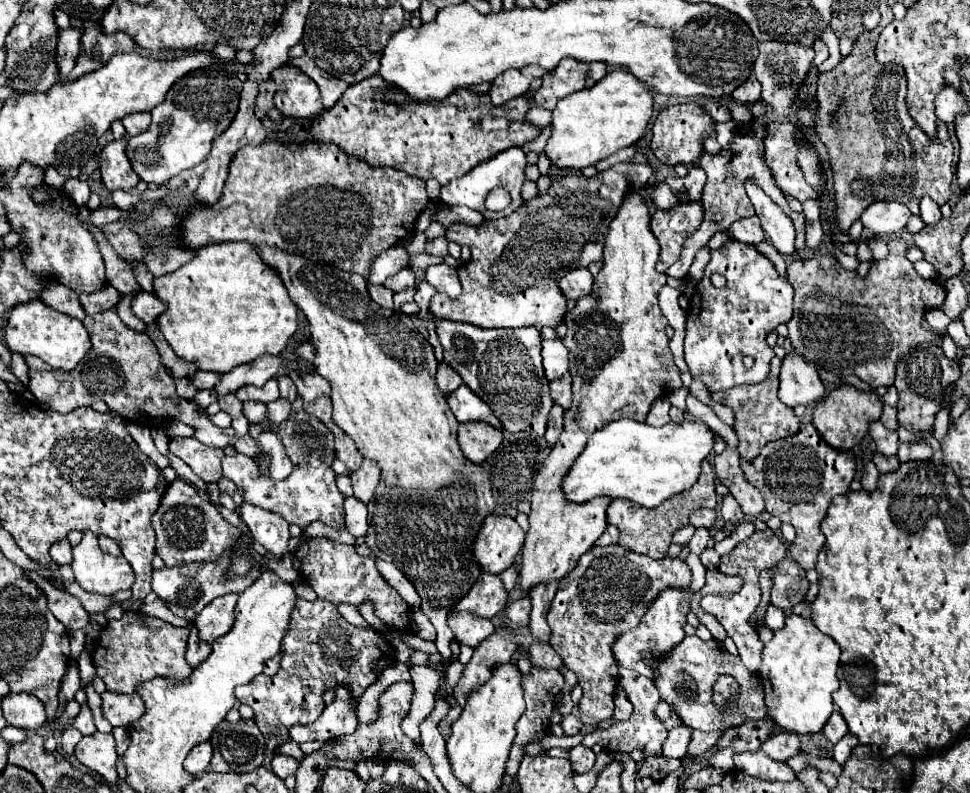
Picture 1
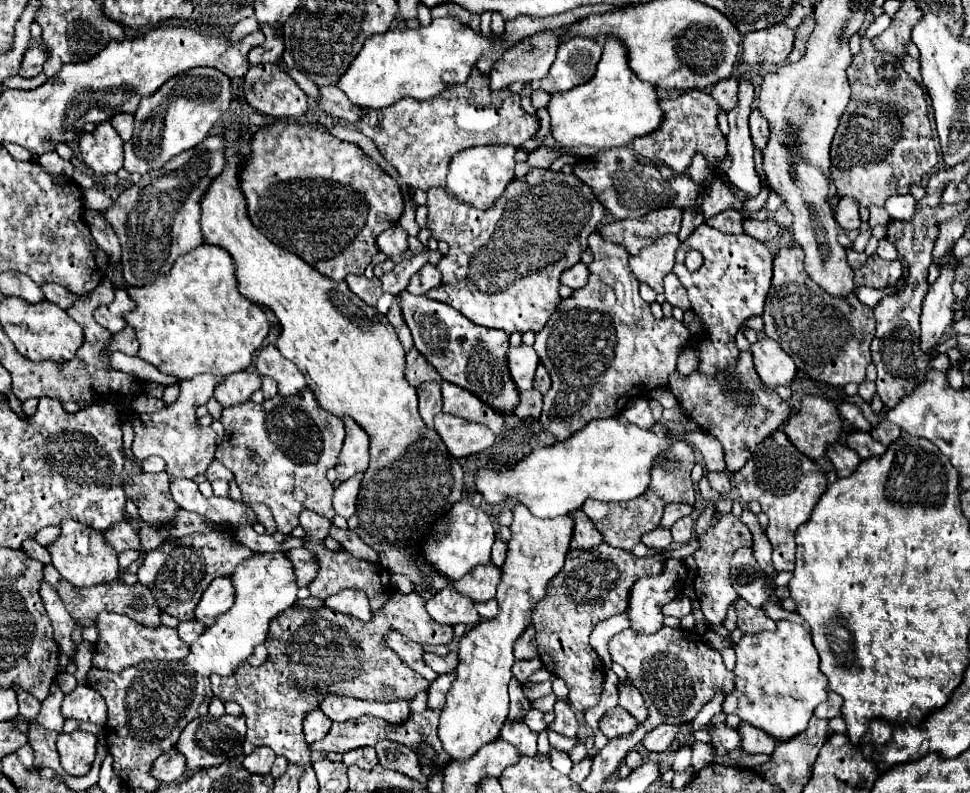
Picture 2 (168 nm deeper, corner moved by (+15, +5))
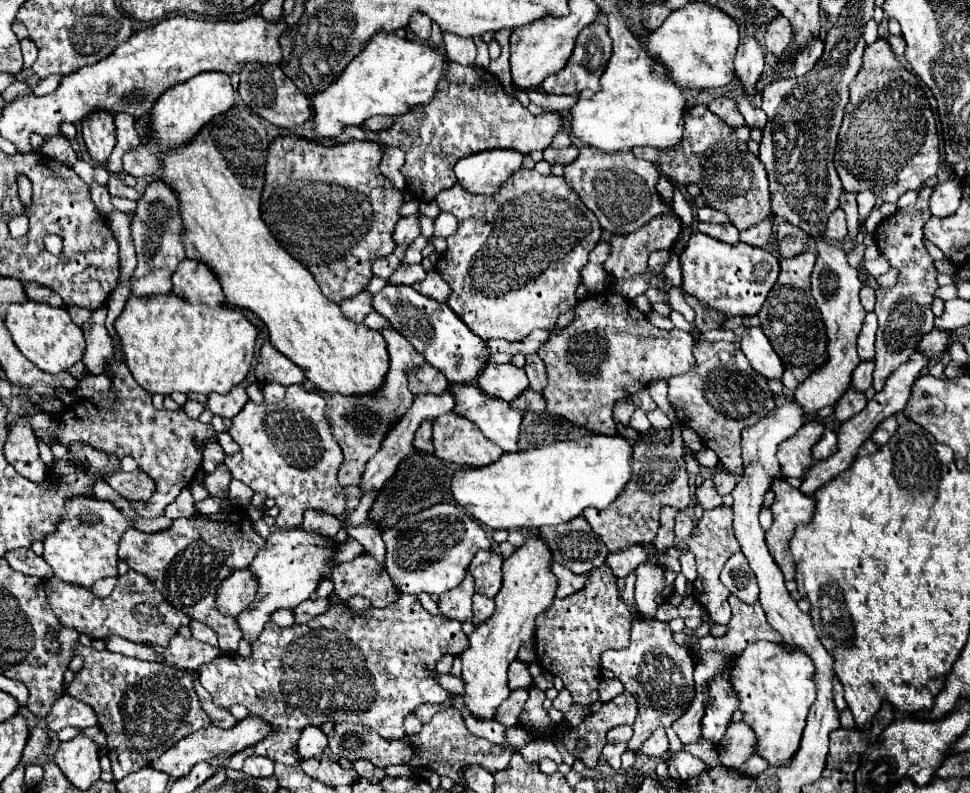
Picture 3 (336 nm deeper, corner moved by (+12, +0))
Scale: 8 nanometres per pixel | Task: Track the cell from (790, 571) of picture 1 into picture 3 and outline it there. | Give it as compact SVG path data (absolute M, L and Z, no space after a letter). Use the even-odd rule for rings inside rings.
M737 552L733 554L725 568L721 570L721 582L731 590L733 596L737 596L741 602L757 602L759 600L759 586L755 580L755 574L749 570L747 558Z

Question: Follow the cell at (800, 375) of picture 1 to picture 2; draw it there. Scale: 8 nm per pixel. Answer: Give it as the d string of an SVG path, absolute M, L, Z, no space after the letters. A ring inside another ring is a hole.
M760 335L756 343L750 345L756 373L760 375L762 383L768 387L776 385L790 385L796 377L796 365L790 355L770 337Z

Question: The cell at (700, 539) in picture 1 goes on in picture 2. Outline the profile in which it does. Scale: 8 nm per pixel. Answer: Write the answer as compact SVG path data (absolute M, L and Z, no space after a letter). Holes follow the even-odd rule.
M682 517L674 523L674 527L670 529L672 537L676 543L688 543L696 533L694 533L694 519L692 517Z

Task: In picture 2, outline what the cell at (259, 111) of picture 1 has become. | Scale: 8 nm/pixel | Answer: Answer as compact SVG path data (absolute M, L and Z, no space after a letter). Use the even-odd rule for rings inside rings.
M260 25L260 31L266 35L266 41L262 47L254 47L248 53L250 63L262 63L262 61L280 61L284 51L284 39L282 31L270 25Z

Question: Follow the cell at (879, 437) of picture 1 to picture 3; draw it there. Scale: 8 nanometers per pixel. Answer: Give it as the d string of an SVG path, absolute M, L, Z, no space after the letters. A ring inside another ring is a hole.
M849 388L837 402L835 406L835 418L845 422L849 418L853 418L855 414L859 414L863 408L865 408L867 400L865 400L865 394L863 392L857 392L853 388Z

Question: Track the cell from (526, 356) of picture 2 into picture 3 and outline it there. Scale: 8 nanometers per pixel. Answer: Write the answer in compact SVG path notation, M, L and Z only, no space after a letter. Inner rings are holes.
M511 362L487 366L487 370L479 376L477 384L489 396L497 396L507 402L513 402L519 394L523 394L523 390L529 388L527 374L523 374L523 368Z

